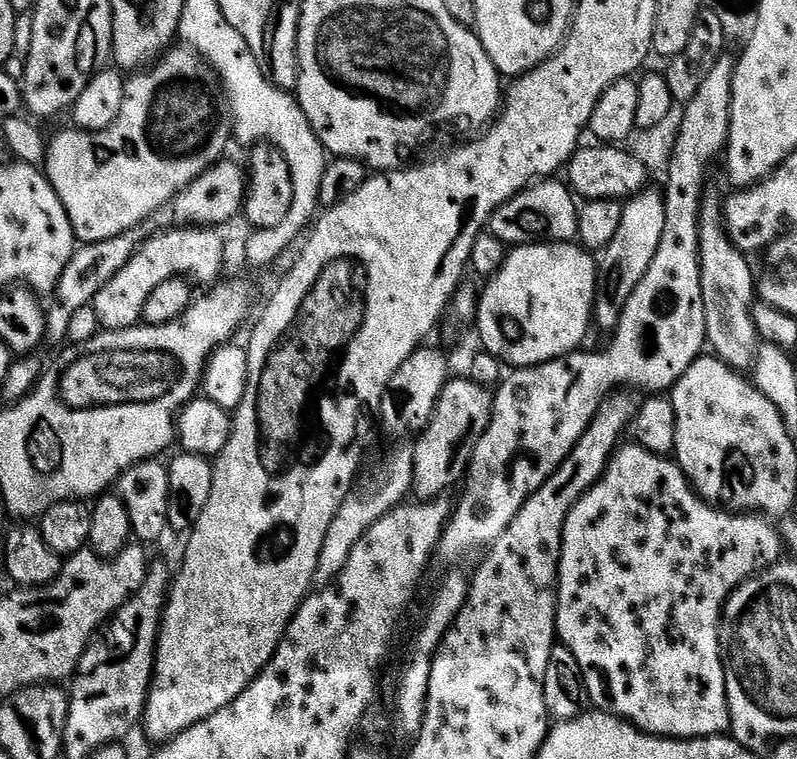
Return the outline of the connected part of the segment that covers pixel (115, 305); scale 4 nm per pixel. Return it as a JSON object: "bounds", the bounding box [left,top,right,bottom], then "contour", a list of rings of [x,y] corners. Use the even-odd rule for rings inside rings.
{"bounds":[90,226,223,332],"contour":[[[172,226],[167,231],[165,236],[155,234],[149,237],[136,249],[126,266],[98,290],[90,307],[94,314],[98,314],[101,329],[117,332],[123,328],[137,327],[144,315],[146,298],[150,298],[150,294],[154,294],[154,289],[162,286],[162,282],[187,278],[197,285],[212,286],[221,279],[223,242],[215,227]]]}

